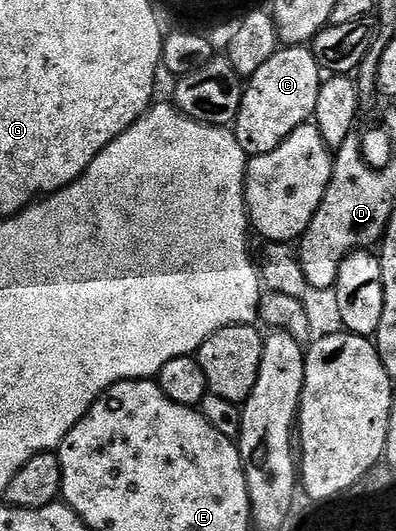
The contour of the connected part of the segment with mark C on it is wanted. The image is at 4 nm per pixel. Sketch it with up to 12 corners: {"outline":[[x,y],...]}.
{"outline":[[284,45],[246,79],[245,155],[278,149],[316,114],[322,65]]}

